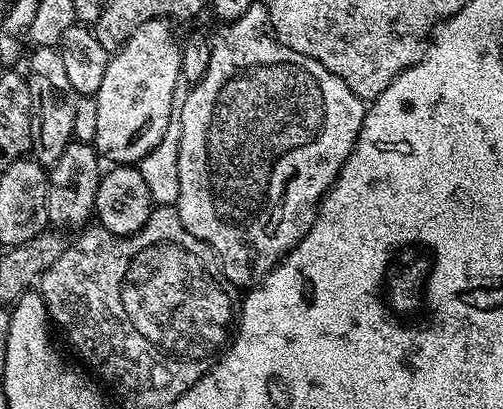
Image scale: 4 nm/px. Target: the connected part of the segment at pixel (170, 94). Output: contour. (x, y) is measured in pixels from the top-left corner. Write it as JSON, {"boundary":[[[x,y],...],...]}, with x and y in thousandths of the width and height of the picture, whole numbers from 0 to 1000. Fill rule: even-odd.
{"boundary":[[[304,46],[278,61],[274,81],[266,83],[247,112],[239,115],[215,147],[207,191],[193,220],[189,242],[195,267],[191,335],[185,352],[189,369],[205,391],[231,403],[270,403],[292,374],[318,350],[326,323],[348,269],[350,208],[356,210],[360,174],[356,169],[360,122],[348,105],[348,59],[338,46]]]}

